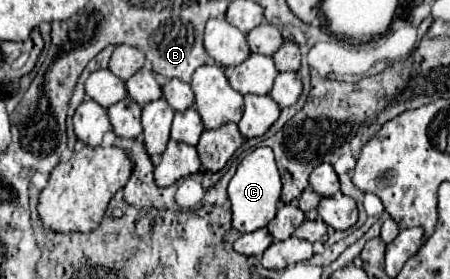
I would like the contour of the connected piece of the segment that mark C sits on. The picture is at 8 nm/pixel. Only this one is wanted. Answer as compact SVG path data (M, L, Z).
M257 147L253 153L249 153L237 167L233 179L229 181L229 201L231 201L231 217L233 217L233 229L239 233L251 233L261 227L267 227L267 223L277 213L277 203L281 195L281 179L279 171L273 159L273 151L269 147Z

